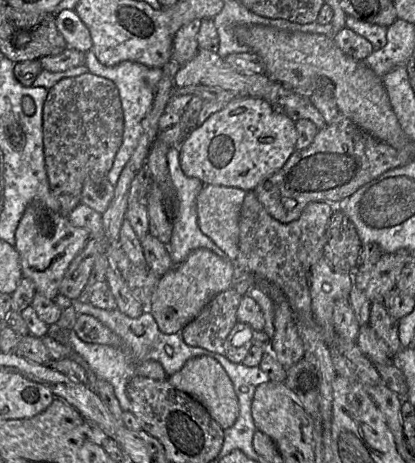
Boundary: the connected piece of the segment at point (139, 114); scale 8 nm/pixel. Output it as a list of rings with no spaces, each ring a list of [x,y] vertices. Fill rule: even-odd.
[[[92,50],[85,53],[84,64],[89,73],[111,80],[116,85],[119,92],[124,114],[123,140],[114,158],[113,165],[106,174],[108,181],[115,186],[124,166],[138,146],[139,139],[142,134],[141,122],[147,115],[152,105],[154,99],[154,89],[161,79],[163,71],[161,68],[147,67],[143,64],[132,61],[123,61],[115,66],[108,67],[99,62]]]

